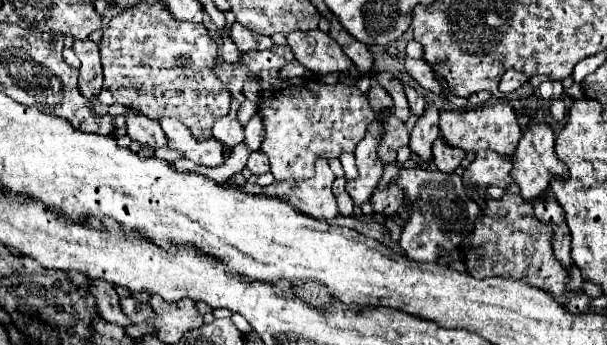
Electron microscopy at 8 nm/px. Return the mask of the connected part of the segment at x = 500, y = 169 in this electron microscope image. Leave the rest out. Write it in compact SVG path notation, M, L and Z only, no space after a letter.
M482 150L476 154L476 160L466 168L462 180L464 184L508 188L514 182L510 170L512 170L510 158L504 158L490 150Z

